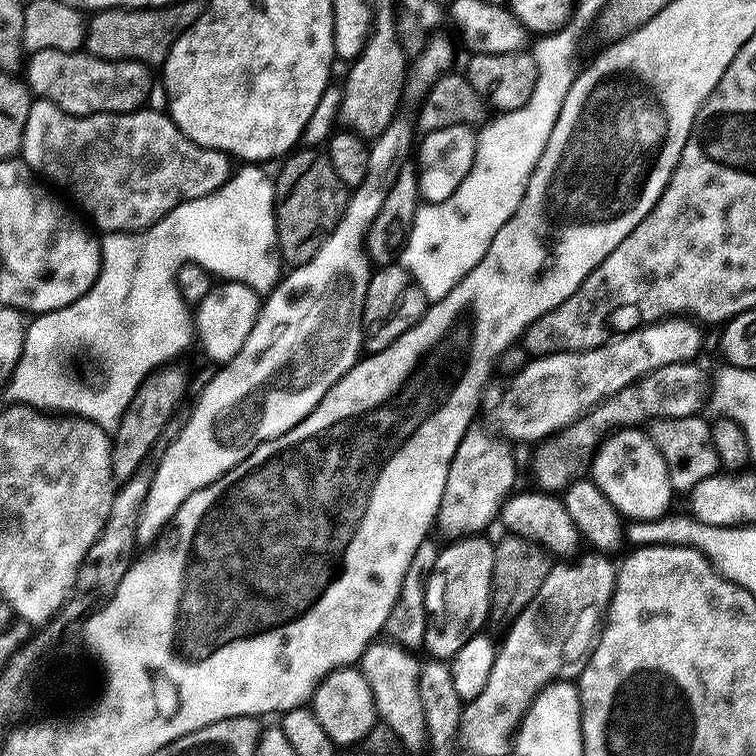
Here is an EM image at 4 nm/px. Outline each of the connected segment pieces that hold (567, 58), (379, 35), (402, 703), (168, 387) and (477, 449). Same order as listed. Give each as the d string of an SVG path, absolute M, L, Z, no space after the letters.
M561 30L539 40L542 41L530 52L536 59L536 85L526 106L497 115L497 120L485 123L476 137L476 153L470 170L466 178L462 178L458 190L454 190L446 202L417 207L416 217L410 221L398 260L429 301L446 298L450 289L478 266L494 234L498 234L518 210L530 187L528 179L536 163L543 158L544 147L556 128L560 107L572 86L571 60L576 36L572 30Z
M384 8L375 13L374 31L364 53L351 61L348 81L340 96L340 120L349 133L361 138L383 137L397 119L396 107L400 104L400 91L406 88L410 64L402 46L396 41L396 22L393 9Z
M391 642L369 644L358 661L360 672L366 678L376 699L376 715L386 726L394 730L399 743L412 752L420 752L430 744L428 737L427 714L424 712L424 699L420 693L421 665L411 651Z
M161 366L152 372L138 386L130 406L122 414L120 425L116 427L112 442L112 473L117 481L123 482L138 470L142 458L150 454L150 446L158 442L158 434L162 434L162 426L177 415L180 403L188 392L188 376L180 368Z
M469 427L458 442L458 450L454 450L454 458L446 474L446 486L434 528L437 533L440 531L444 536L452 536L448 538L465 538L483 533L483 528L499 517L500 509L513 491L512 483L516 480L516 460L507 448L509 445L476 427Z

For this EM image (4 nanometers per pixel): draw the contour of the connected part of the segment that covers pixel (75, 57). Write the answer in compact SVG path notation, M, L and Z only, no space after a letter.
M42 50L41 52L33 52L27 57L26 72L28 68L28 77L26 83L33 95L33 97L41 100L49 100L54 102L64 112L68 112L72 116L93 116L96 112L135 112L143 109L148 104L148 96L152 92L154 77L151 76L149 65L140 64L136 60L107 60L106 58L98 58L92 55L87 50L77 50L75 52L59 52L58 50Z

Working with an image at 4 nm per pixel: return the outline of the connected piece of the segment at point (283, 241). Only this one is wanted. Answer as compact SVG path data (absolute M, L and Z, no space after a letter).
M327 158L314 161L293 182L288 197L285 200L283 197L274 208L279 253L287 263L289 260L289 265L305 264L314 258L314 254L318 254L318 250L344 217L344 207L348 204L349 195L349 189L345 188L332 161Z

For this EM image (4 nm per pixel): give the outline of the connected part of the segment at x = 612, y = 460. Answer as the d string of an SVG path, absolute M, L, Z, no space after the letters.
M635 427L613 431L613 436L609 440L607 437L592 456L590 476L602 494L606 494L606 498L610 498L620 511L621 517L632 522L656 522L667 510L674 489L662 454L654 446L651 435L642 431Z

